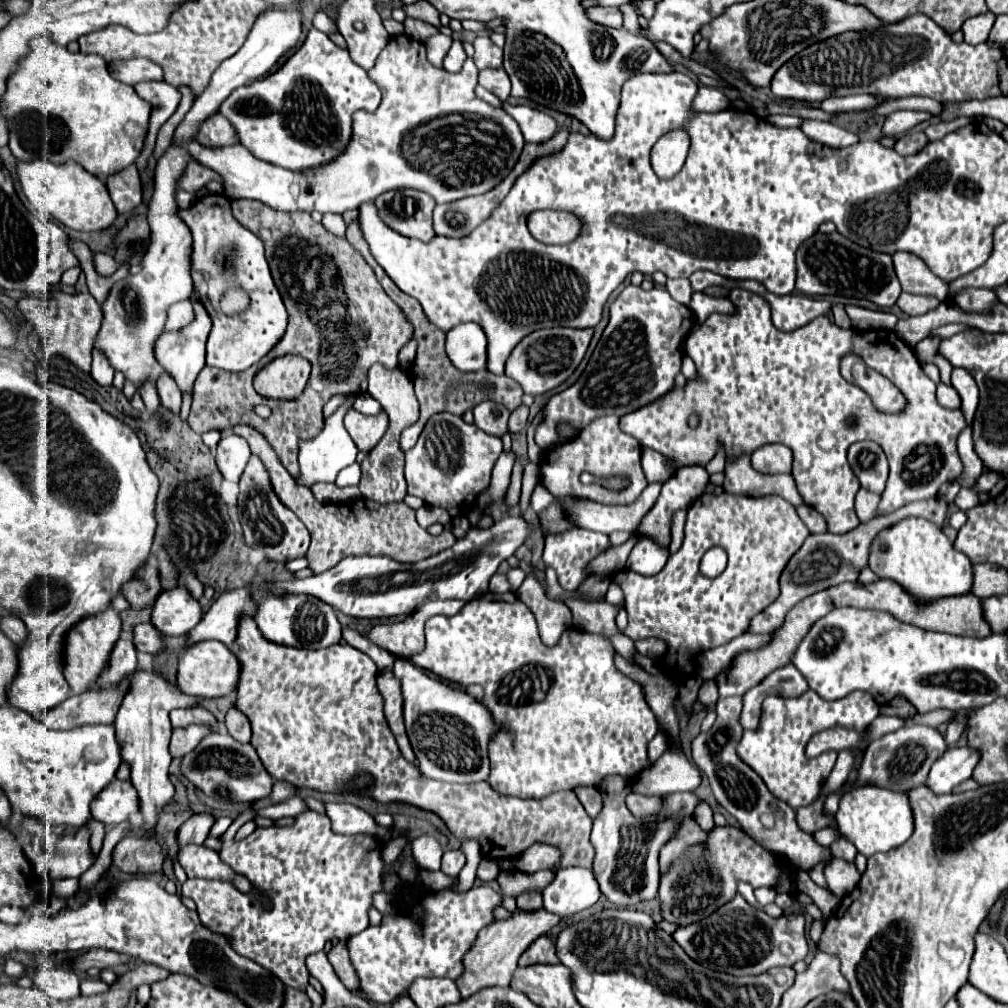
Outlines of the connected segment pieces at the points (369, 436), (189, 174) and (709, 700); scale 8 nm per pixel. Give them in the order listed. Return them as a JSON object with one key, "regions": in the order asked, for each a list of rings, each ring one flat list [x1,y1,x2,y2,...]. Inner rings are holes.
{"regions":[[[350,408,344,416,344,426,346,426,348,434,352,436,352,440,356,442,358,450,368,452,384,436,384,432,388,428,388,418,384,412,380,412,378,416,366,416,366,414,360,414,358,410]],[[192,160,192,162,186,166,186,170,184,170,184,174,182,174,182,178,180,178,178,184,180,184,180,188,182,188,184,192,196,196,196,192,198,192,200,188,204,188,206,182,210,182,210,180,216,180,216,182,224,184,220,174,216,174,216,172,212,172,210,168,206,168,204,164]],[[714,678,712,680,704,680,702,686,700,686,698,698,702,698,702,704,712,708,716,704,716,700,718,700,718,682,714,682]]]}

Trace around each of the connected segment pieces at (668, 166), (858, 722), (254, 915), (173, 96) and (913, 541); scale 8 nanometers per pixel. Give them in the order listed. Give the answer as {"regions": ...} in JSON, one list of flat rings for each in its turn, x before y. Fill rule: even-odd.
{"regions":[[[672,130,652,148,652,168,660,178,676,176,688,156,690,136,684,130]],[[808,690,798,698,786,698,786,700,782,700,782,696,770,696,762,704,762,716,758,728,748,730,748,734,742,736,742,742,738,744,738,756,742,756,742,760,746,760,746,764,750,764,762,776,762,780,766,782,766,786,776,798,784,800,794,810,802,806,810,806,818,798,838,758,836,750,826,750,816,758,808,758,806,744,810,742,810,738,818,732,836,726,854,728,862,732,870,726,870,722,878,714,880,714,880,706,868,692,852,692,840,700,824,700,814,690],[780,702,784,702,786,706,784,726,782,722,778,722,782,714]],[[312,810,300,814,296,818,296,822,292,826,270,826,270,828,256,828,248,838,244,840,238,840,238,842,232,842,230,846,224,846,220,850,220,858,222,862,226,862,228,866,234,868,234,872,246,876,250,882,252,882,252,892,250,894,242,894,238,892,232,884,228,882,218,882,218,880,186,880,180,888,182,896,188,896,196,902,196,912,202,920,202,924,206,924,212,932,224,932,226,936,230,936,234,940,234,950,242,956,248,956,250,960,256,960,258,964,262,964,264,968,270,968,270,972,274,972,274,976,278,976,286,986,290,988,296,988,296,990,306,990,308,986,308,970,304,966,304,960,308,954,314,954,318,950,324,948,324,944,332,938,342,938,342,940,348,940,350,936,362,932,366,926,368,926,368,908,372,906,372,894,374,892,380,892,382,890,382,882,380,882,380,876,384,872,384,862,382,862,382,856,380,856,380,844,378,840,374,840,372,836,342,836,342,834,334,834,332,828,330,828,330,818,328,816,322,816,322,814,316,814],[264,902,270,904,270,908,264,906]],[[142,82,142,84,136,84,134,90,138,92,140,98,144,98,152,104,150,130,148,130,148,136,146,136,146,150,142,150,142,156,136,164,140,171,144,170,148,156,153,153,156,134,158,134,160,126,176,112,176,108,180,104,180,92,166,82]],[[906,518,894,524,894,528,882,532,882,536,874,540,868,566,880,578,898,582,912,598,920,601,920,604,930,604,948,596,968,594,974,584,974,570,970,558,954,550,952,542,936,524,930,524,922,518]]]}

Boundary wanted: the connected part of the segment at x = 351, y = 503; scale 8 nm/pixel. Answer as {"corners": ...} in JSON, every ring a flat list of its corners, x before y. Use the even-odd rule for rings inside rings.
{"corners":[[248,424,234,426,234,434,248,440,252,454,260,456,262,462,270,468,270,478,274,484,274,490,278,492,278,498,304,522,308,528,312,542,306,552,306,558,310,562,310,570,320,574,330,568,334,568,342,558,348,556,388,556,398,562,418,562,426,556,432,556,434,552,440,552,442,548,450,548,454,544,454,534,450,530,444,530,440,536,428,534,416,520,416,512,406,502,392,502,392,504,378,504,372,500,348,500,348,502,318,502,310,488,304,488,296,484,296,480,290,476,290,472,280,462,278,454,274,452,272,444,266,440,264,434,260,434,256,428]]}

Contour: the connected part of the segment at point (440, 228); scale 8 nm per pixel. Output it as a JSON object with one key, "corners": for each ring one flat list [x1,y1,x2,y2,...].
{"corners":[[528,158,520,160,518,166,490,192,482,196,472,196,472,198,462,198,450,204,438,204,434,208,434,232,450,238,462,238,470,234,476,226,482,224,482,220,490,218,492,210,500,204,507,196,514,180,526,170]]}

